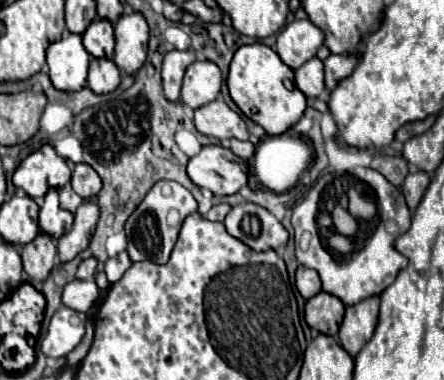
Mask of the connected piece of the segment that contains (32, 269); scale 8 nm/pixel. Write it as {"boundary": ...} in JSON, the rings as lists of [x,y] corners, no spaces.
{"boundary":[[[40,232],[32,242],[20,248],[20,254],[28,280],[34,286],[40,286],[56,264],[56,240],[50,234]]]}

